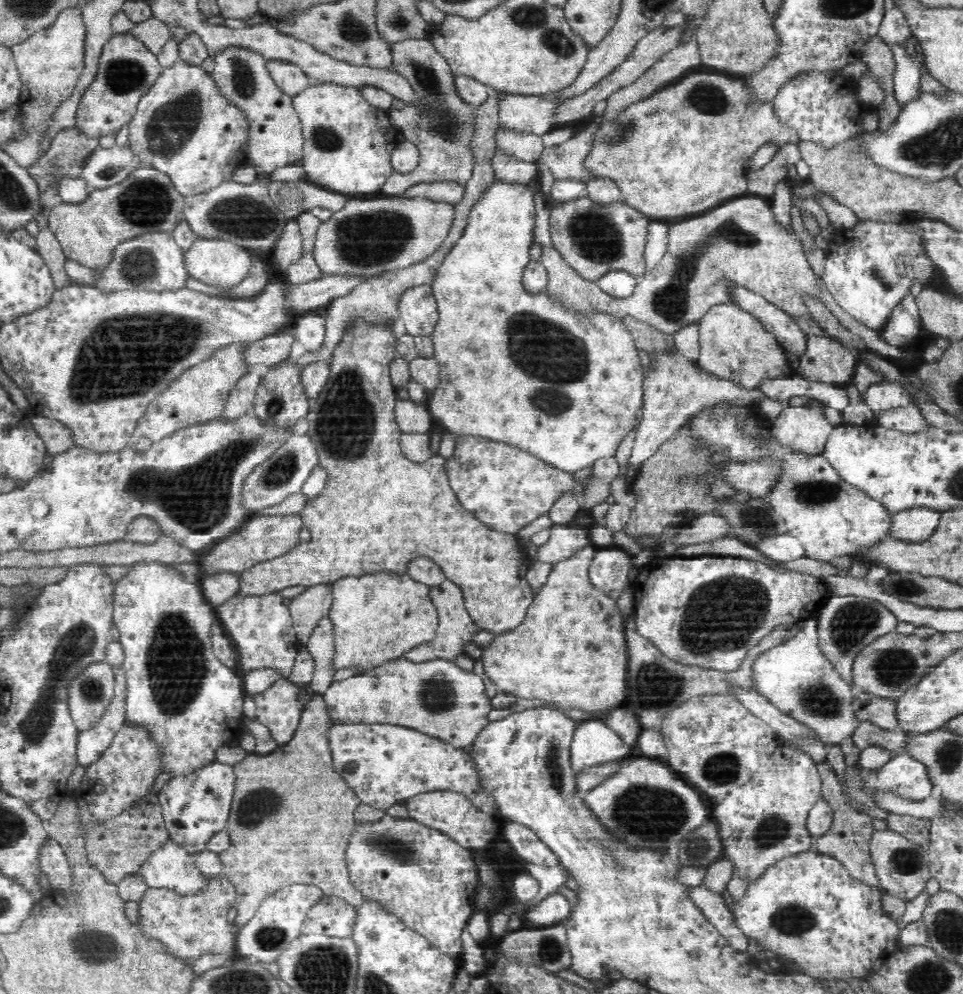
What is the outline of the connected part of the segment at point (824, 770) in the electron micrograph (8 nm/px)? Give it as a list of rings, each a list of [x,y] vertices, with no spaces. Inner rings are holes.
[[[828,762],[818,763],[817,769],[822,779],[821,798],[826,799],[826,802],[829,802],[833,807],[833,821],[830,828],[822,836],[815,838],[814,850],[842,862],[852,878],[856,878],[856,880],[860,880],[866,883],[866,885],[879,888],[879,880],[869,849],[870,839],[875,831],[872,825],[874,818],[868,816],[866,813],[860,813],[860,811],[849,807],[845,803],[836,773],[834,773],[834,769]]]

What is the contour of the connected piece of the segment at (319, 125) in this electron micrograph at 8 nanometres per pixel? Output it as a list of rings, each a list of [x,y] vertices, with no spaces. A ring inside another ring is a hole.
[[[317,83],[315,85],[309,86],[306,90],[300,92],[300,94],[294,95],[292,97],[293,106],[297,112],[300,124],[302,125],[303,134],[303,150],[302,150],[302,167],[304,167],[303,180],[308,180],[310,183],[314,183],[318,187],[322,187],[326,190],[336,191],[337,193],[342,193],[350,198],[356,198],[357,194],[374,194],[374,192],[379,192],[381,186],[386,182],[386,179],[394,172],[393,166],[391,165],[391,154],[392,151],[398,146],[399,140],[397,138],[398,129],[392,126],[389,122],[389,115],[386,109],[378,109],[376,106],[370,104],[354,86],[340,86],[332,83]]]

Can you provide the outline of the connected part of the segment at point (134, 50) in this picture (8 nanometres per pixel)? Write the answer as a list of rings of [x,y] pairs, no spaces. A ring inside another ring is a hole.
[[[128,33],[114,34],[101,50],[96,80],[84,92],[77,106],[75,127],[88,138],[116,134],[124,124],[129,124],[132,120],[139,100],[152,88],[163,70],[157,55],[137,38]]]

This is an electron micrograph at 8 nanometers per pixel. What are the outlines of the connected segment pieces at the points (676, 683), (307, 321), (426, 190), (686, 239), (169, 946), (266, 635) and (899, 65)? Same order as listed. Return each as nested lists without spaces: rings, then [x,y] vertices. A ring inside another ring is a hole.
[[[634,610],[625,621],[625,639],[627,644],[627,657],[629,662],[628,698],[625,705],[638,717],[643,728],[660,728],[665,716],[690,698],[714,695],[732,695],[734,688],[755,689],[753,681],[753,662],[762,653],[781,645],[790,636],[794,636],[802,629],[802,623],[786,626],[782,625],[768,633],[754,650],[750,650],[744,658],[740,668],[732,672],[705,669],[690,665],[683,665],[668,658],[660,649],[651,644],[650,640],[642,637],[636,631],[634,624]]]
[[[304,313],[296,317],[289,331],[293,336],[293,345],[290,357],[296,358],[306,352],[320,350],[325,341],[326,319],[324,315]]]
[[[442,181],[414,185],[404,193],[397,194],[400,198],[428,198],[434,202],[447,202],[455,205],[464,196],[465,185],[460,182]]]
[[[744,194],[733,197],[720,205],[707,210],[705,213],[688,217],[684,221],[668,223],[668,246],[660,262],[654,270],[638,278],[634,292],[626,298],[616,298],[604,292],[597,282],[582,278],[563,258],[554,247],[543,246],[540,260],[547,270],[548,284],[545,294],[550,302],[558,302],[564,309],[570,309],[575,316],[588,320],[594,313],[606,313],[606,316],[624,320],[634,317],[635,320],[652,325],[666,334],[673,335],[678,330],[692,323],[697,323],[706,312],[717,304],[730,303],[730,289],[726,289],[726,280],[747,288],[764,297],[768,302],[781,308],[791,316],[811,316],[802,301],[803,295],[813,295],[822,302],[822,294],[818,287],[820,277],[812,271],[806,256],[804,246],[798,234],[788,231],[774,217],[772,205],[760,198],[760,195]]]
[[[224,874],[209,879],[204,890],[197,894],[180,895],[170,889],[149,888],[139,900],[140,919],[138,928],[148,937],[160,941],[170,956],[191,964],[203,954],[232,955],[236,933],[230,930],[228,911],[236,907],[235,886]]]
[[[276,592],[262,596],[237,595],[214,609],[216,618],[234,644],[240,666],[244,670],[272,668],[284,679],[292,674],[294,658],[298,654],[300,642],[293,627],[289,605],[281,594]]]
[[[892,45],[890,50],[893,52],[896,65],[893,95],[897,103],[903,107],[922,94],[920,90],[922,73],[919,64],[907,55],[904,45]]]

